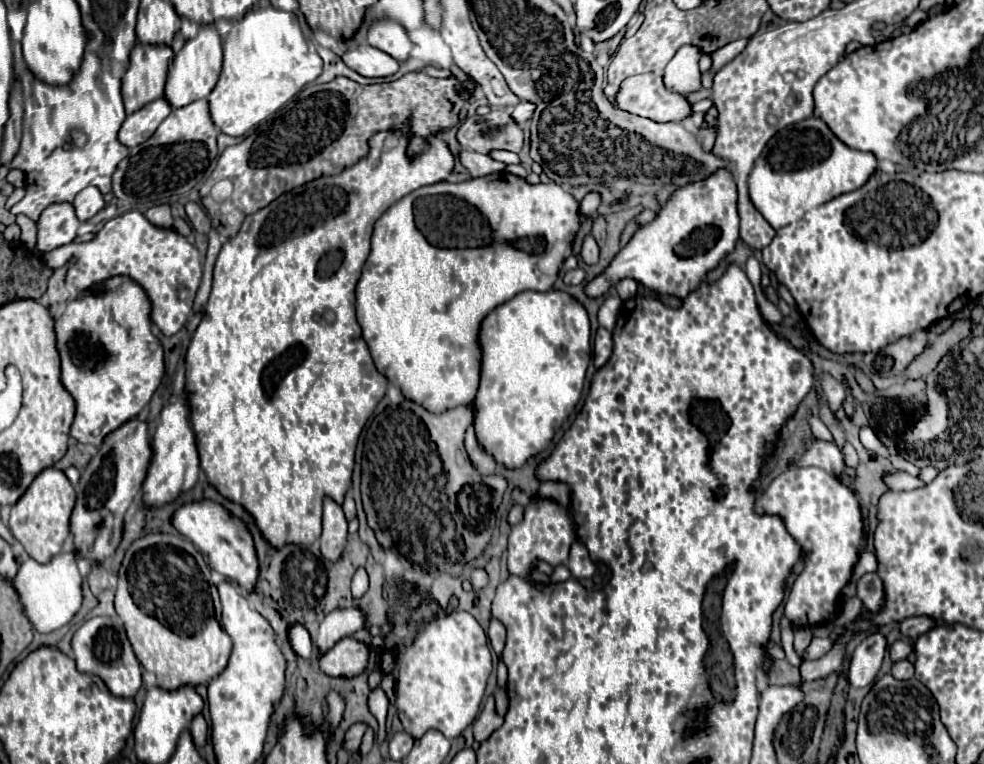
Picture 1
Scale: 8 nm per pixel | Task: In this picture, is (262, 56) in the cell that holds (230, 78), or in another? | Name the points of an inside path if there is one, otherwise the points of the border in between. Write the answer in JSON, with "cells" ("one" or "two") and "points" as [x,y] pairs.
{"cells":"one","points":[[237,84]]}

